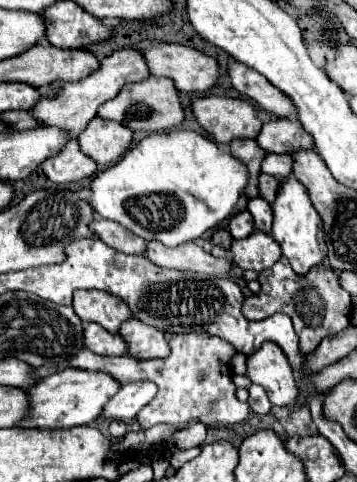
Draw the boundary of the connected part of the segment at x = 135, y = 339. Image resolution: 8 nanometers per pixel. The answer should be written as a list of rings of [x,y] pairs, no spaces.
[[[129,318],[121,324],[119,334],[129,344],[129,356],[133,358],[165,358],[169,356],[169,340],[167,334],[159,328],[147,326],[137,318]]]

